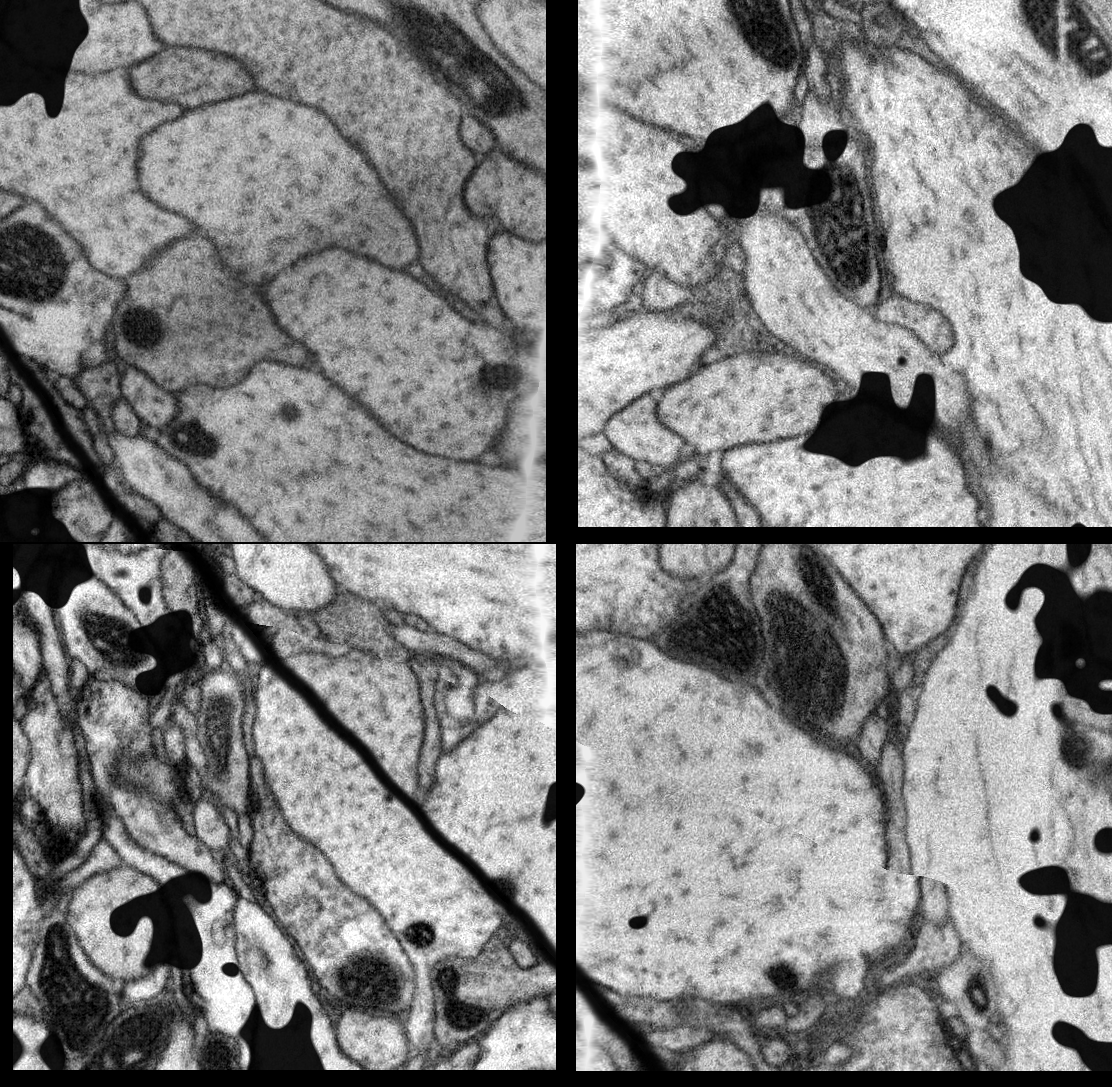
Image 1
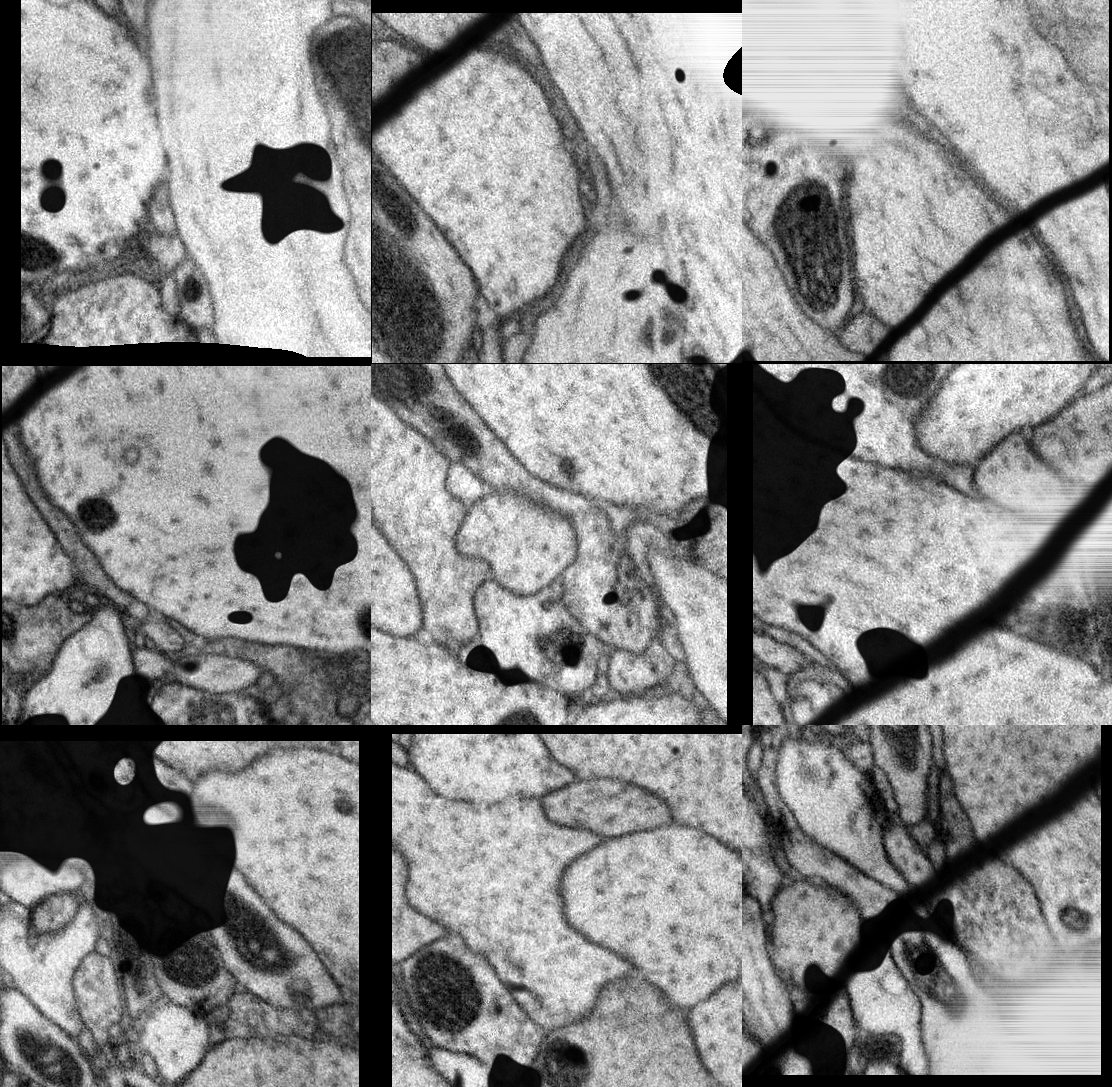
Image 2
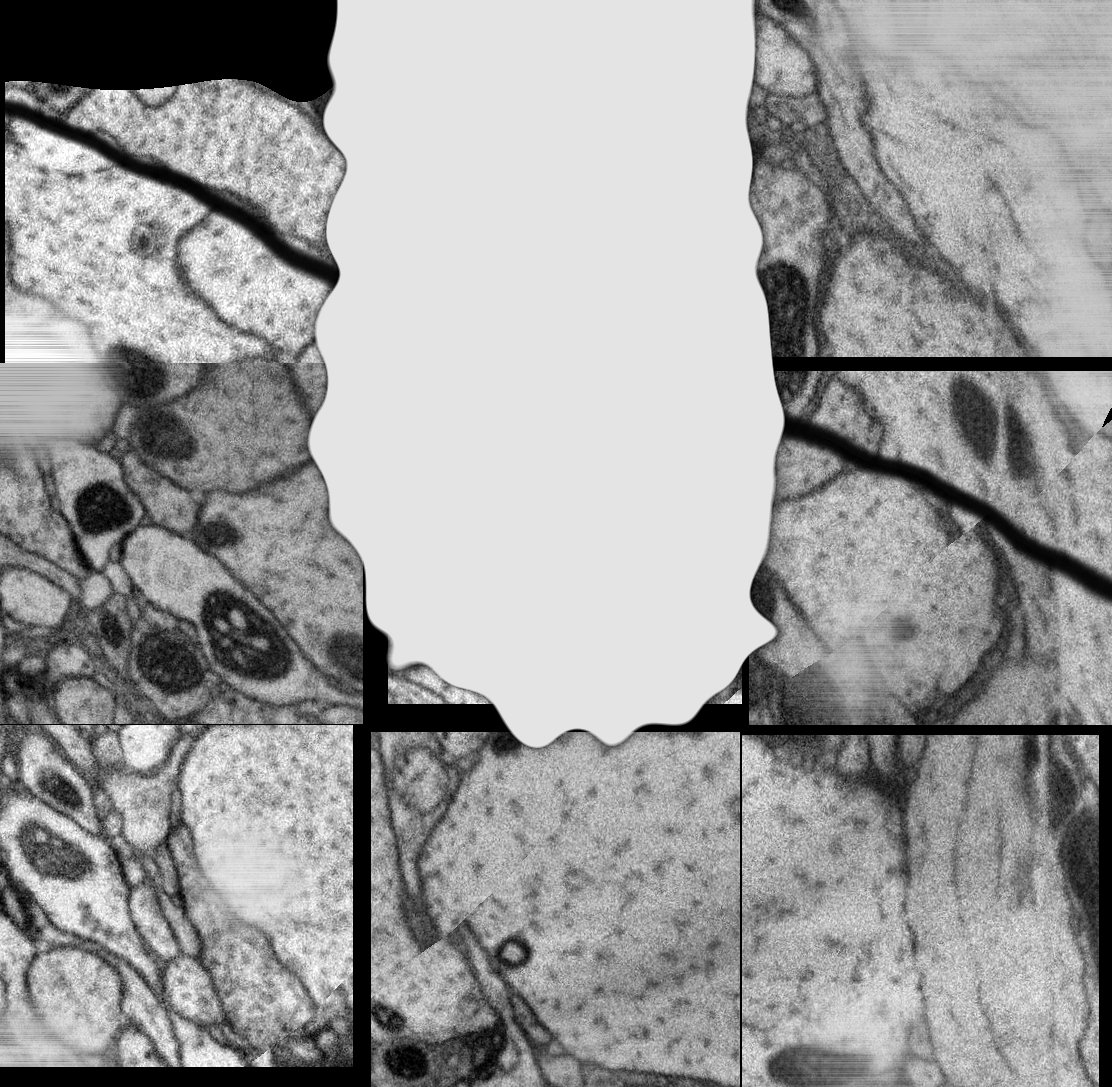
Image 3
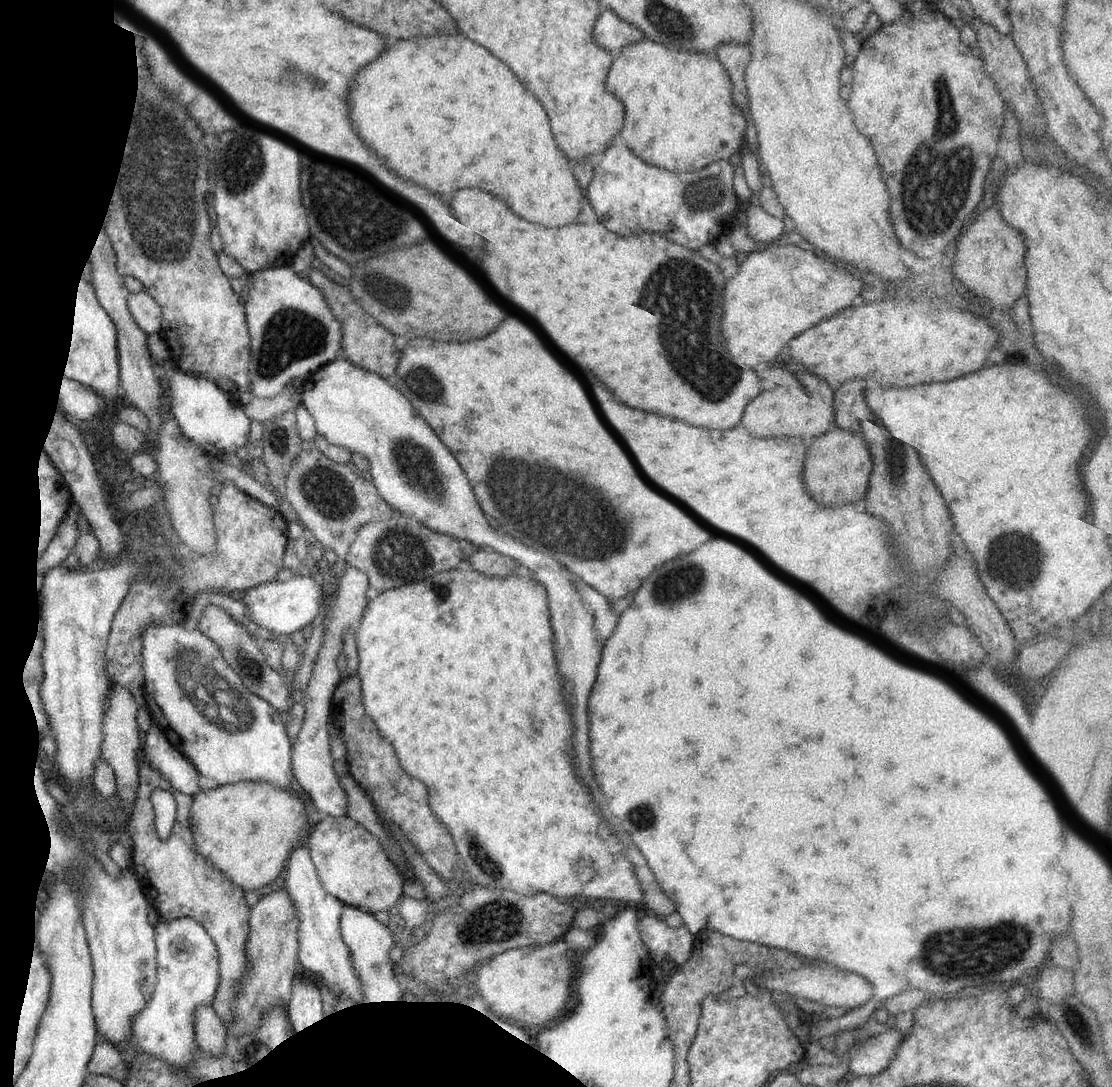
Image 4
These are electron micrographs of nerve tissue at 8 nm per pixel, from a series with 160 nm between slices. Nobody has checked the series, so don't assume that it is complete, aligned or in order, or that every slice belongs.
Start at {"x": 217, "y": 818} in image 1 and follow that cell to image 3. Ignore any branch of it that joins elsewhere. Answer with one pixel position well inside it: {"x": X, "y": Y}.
{"x": 150, "y": 921}

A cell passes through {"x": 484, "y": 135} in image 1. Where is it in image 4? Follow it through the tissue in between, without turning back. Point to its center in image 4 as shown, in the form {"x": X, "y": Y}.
{"x": 612, "y": 34}

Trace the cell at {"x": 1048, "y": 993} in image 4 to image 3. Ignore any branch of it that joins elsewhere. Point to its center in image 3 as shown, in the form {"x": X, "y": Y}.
{"x": 926, "y": 1077}

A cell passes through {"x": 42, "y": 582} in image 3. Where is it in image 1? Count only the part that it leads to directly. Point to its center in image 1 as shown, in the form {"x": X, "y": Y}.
{"x": 47, "y": 477}

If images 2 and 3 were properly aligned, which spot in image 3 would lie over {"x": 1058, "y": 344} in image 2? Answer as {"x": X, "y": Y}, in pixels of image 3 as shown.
{"x": 1052, "y": 444}

